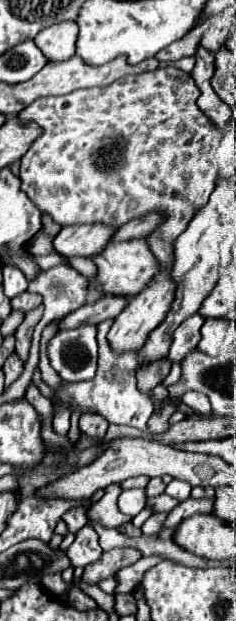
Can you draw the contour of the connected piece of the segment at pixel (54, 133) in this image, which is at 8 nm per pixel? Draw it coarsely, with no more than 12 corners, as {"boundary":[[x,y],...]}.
{"boundary":[[166,67],[20,111],[20,189],[60,227],[150,211],[162,269],[106,339],[172,305],[174,241],[216,187],[212,121]]}

